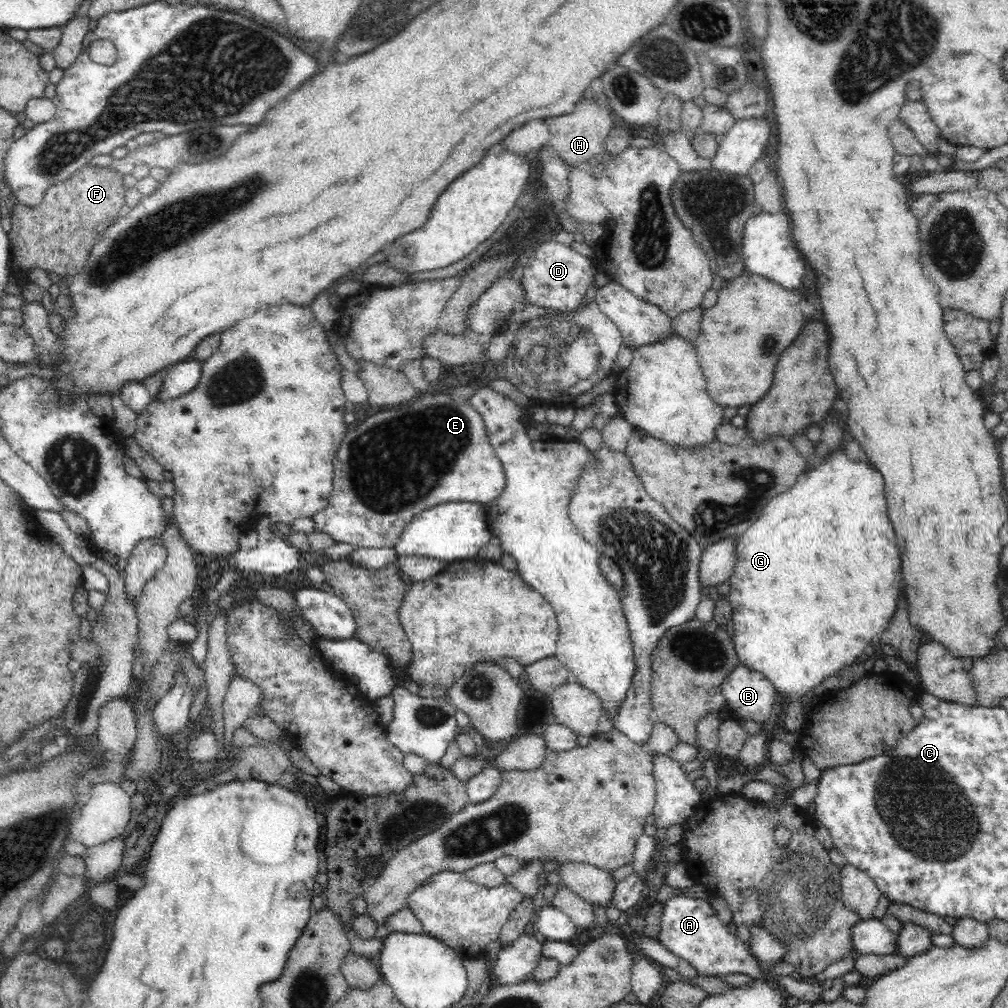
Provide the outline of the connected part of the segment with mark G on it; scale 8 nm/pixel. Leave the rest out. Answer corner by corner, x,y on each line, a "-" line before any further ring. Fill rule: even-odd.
832,451
833,457
824,461
818,468
811,467
802,472
796,484
786,492
781,493
764,508
762,515
751,528
748,528
744,535
738,538
736,544
737,564
729,581
731,587
728,599
732,605
733,622
736,627
736,634
733,637
733,644
738,658
748,670
759,672
765,676
774,687
775,693
786,702
786,704
802,704
814,688
818,688
824,680
840,676
840,672
846,666
852,666
860,660
862,654
870,651
872,645
884,635
894,618
899,601
898,594
901,594
902,564
900,564
900,547
897,542
896,532
892,528
892,522
887,510
887,501
883,487
883,478
867,462
855,462
842,451

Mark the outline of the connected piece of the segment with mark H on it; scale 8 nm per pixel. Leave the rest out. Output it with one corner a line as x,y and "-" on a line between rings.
582,99
572,112
547,118
545,123
549,130
548,144
558,153
559,158
568,168
586,169
598,160
604,159
606,137
613,124
610,110
598,107
594,99

